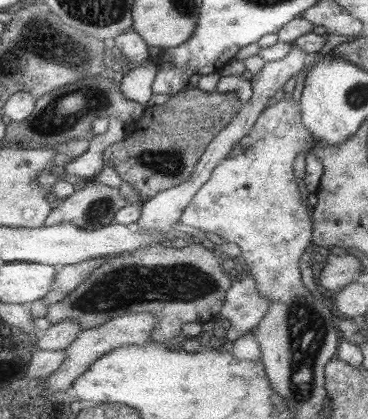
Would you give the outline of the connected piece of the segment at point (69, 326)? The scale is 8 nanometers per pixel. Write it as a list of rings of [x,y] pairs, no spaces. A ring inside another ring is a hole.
[[[64,319],[52,324],[45,333],[41,334],[35,348],[43,351],[66,350],[83,330],[80,321]]]

